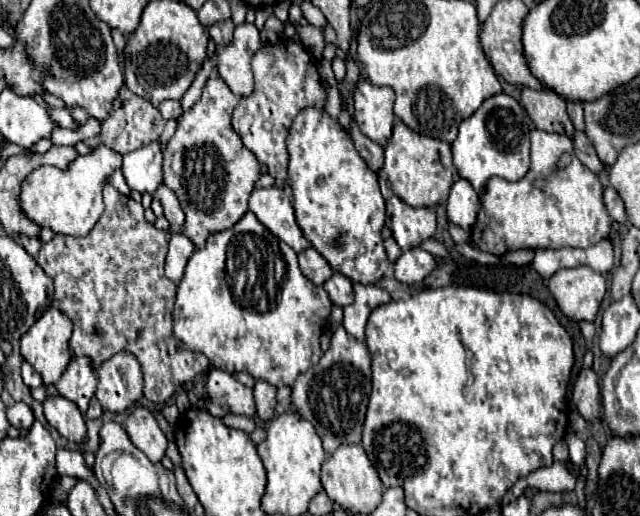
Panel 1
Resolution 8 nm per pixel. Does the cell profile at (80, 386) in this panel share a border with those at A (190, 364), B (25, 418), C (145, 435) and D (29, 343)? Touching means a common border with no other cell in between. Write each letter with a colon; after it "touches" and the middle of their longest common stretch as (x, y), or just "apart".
A: touches (89, 359)
B: apart
C: apart
D: touches (62, 373)

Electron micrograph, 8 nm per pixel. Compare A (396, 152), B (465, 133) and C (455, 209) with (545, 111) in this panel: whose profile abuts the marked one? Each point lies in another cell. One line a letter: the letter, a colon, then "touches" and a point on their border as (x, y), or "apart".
A: apart
B: touches (522, 107)
C: apart

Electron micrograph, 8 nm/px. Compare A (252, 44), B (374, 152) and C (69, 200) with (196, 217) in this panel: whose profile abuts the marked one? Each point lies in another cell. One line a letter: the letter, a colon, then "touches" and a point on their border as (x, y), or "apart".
A: touches (227, 86)
B: apart
C: apart

